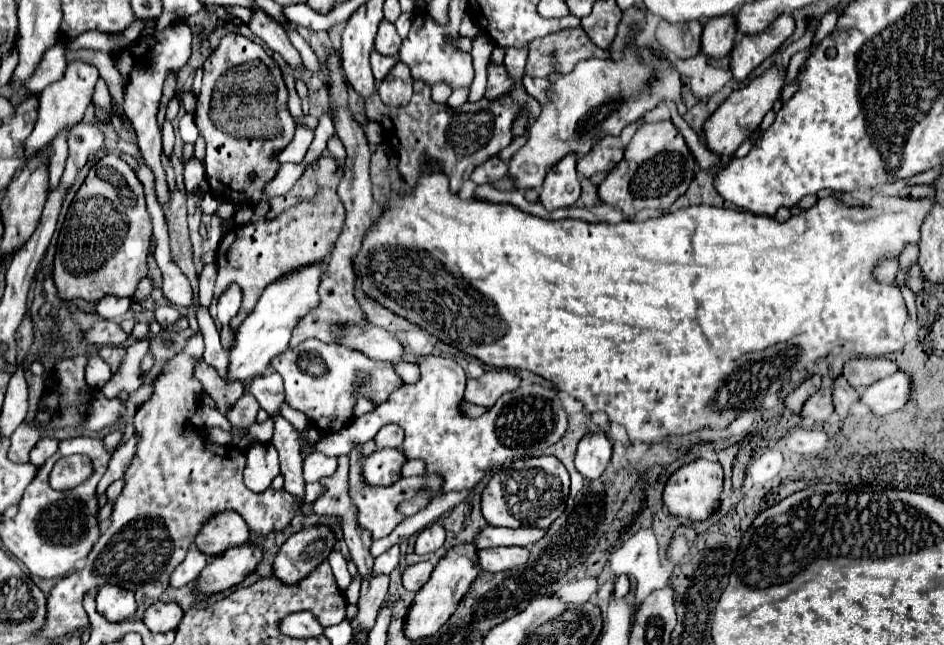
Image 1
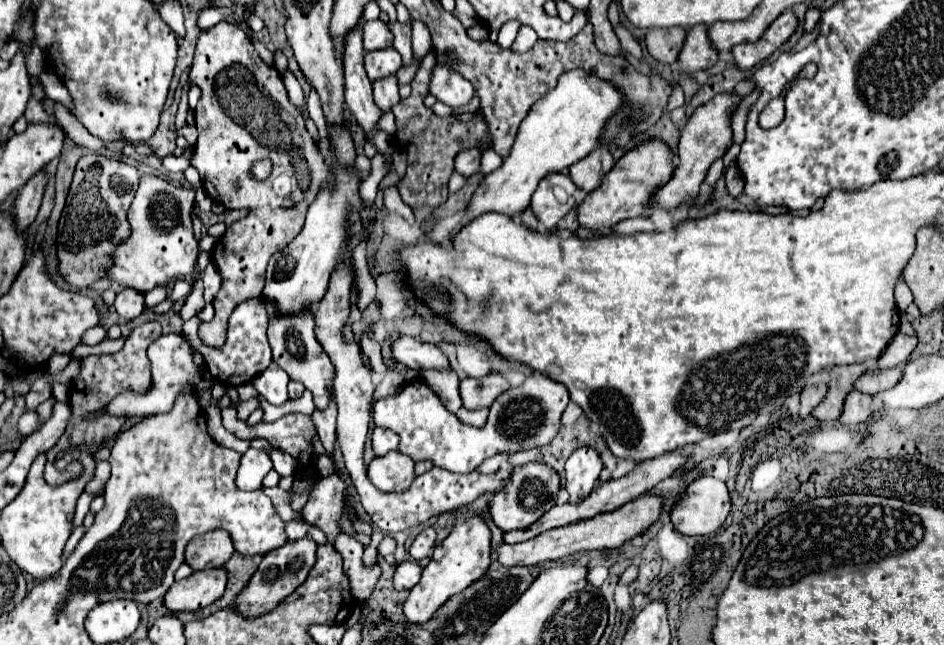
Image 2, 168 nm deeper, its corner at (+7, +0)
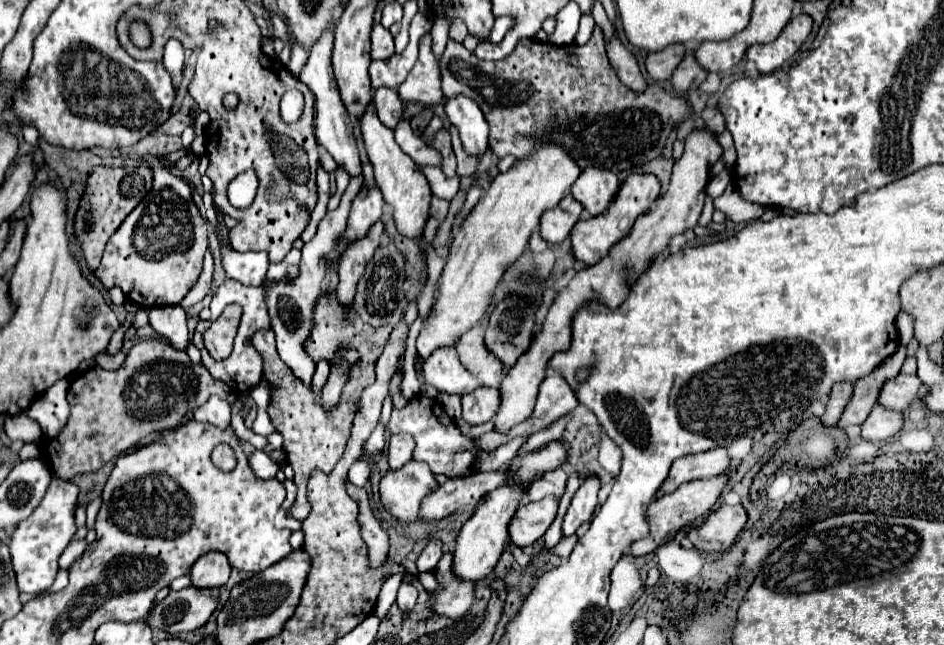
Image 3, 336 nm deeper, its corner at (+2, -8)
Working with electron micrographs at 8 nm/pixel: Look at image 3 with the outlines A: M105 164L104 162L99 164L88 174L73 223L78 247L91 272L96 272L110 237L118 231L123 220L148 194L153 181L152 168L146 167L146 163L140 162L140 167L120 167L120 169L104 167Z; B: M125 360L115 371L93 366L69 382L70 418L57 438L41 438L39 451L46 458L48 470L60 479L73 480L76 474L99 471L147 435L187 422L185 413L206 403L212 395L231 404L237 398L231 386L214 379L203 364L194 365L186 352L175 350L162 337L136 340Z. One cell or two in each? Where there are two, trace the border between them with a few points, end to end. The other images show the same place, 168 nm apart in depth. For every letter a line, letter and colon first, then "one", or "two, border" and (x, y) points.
A: one
B: one

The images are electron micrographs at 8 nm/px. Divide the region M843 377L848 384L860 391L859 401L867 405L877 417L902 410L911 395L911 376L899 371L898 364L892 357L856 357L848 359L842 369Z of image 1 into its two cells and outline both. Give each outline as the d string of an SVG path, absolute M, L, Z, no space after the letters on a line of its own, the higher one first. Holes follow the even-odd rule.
M856 357L848 359L842 369L843 377L856 390L863 391L875 381L888 378L899 370L892 357Z
M897 370L860 391L859 401L867 405L877 417L902 410L911 395L911 376Z

